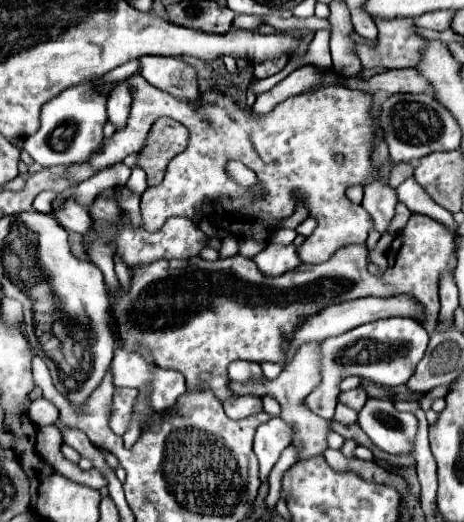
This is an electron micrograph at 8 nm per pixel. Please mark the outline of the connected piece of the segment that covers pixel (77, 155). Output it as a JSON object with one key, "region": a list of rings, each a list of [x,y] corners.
{"region":[[[126,63],[122,67],[116,67],[112,71],[108,71],[104,77],[94,77],[90,81],[78,83],[74,87],[64,89],[58,97],[54,97],[52,101],[48,101],[42,107],[40,113],[40,129],[36,131],[36,135],[32,135],[26,143],[24,149],[30,153],[30,157],[42,165],[42,167],[52,167],[52,165],[72,165],[72,163],[84,163],[88,161],[88,157],[100,149],[102,139],[104,139],[104,123],[108,119],[106,115],[106,101],[108,95],[106,93],[98,93],[96,85],[100,83],[108,83],[114,85],[118,81],[122,81],[124,77],[130,77],[138,71],[138,63]]]}

